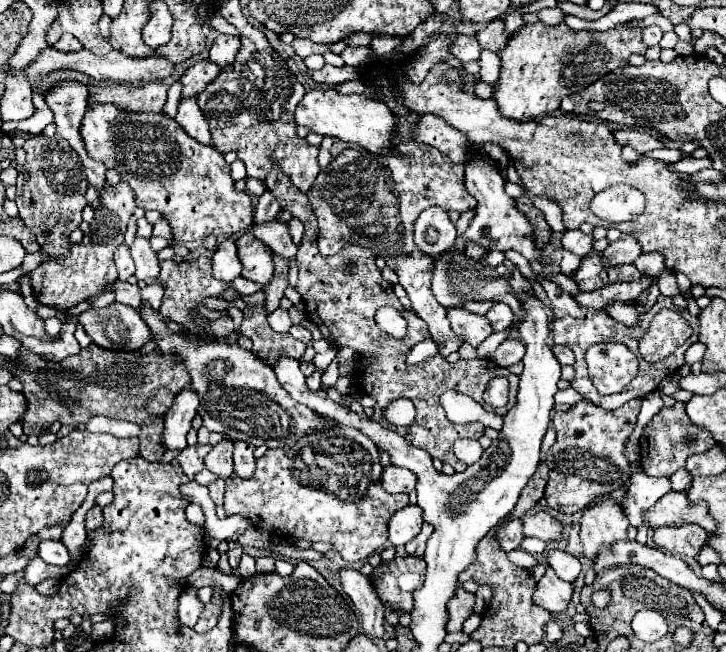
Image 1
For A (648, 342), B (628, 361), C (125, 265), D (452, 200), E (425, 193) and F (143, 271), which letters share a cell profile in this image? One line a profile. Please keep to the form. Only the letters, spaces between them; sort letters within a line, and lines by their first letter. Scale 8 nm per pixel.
A
B
C
D E
F

